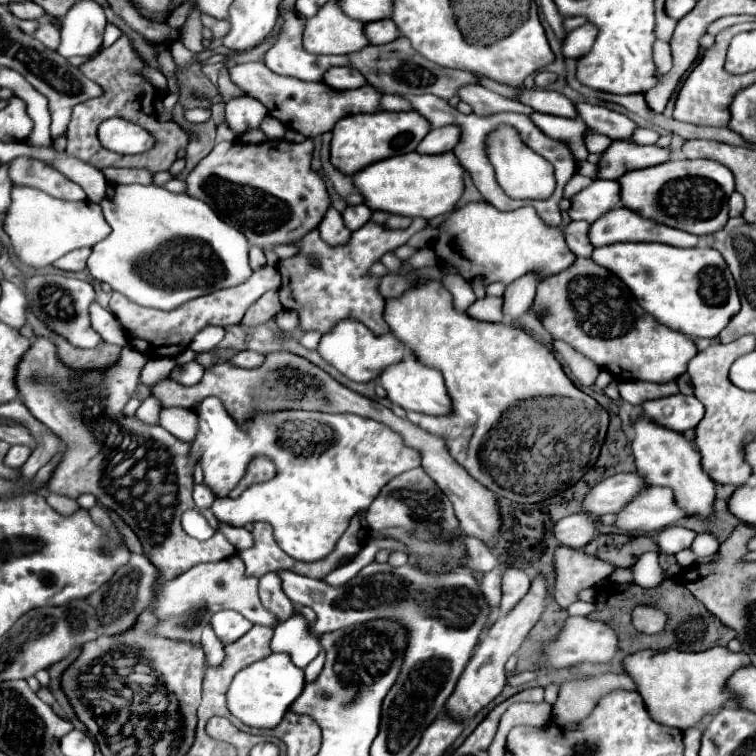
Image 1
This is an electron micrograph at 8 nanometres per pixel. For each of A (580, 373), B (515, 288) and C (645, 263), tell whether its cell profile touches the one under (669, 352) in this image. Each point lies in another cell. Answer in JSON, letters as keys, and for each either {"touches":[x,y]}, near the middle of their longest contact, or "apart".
{"A":{"touches":[579,352]},"B":{"touches":[535,294]},"C":{"touches":[637,300]}}

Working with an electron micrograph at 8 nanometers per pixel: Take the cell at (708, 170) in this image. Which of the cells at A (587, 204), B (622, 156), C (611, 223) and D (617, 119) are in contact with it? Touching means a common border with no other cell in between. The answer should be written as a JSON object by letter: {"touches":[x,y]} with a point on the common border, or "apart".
{"A":{"touches":[620,192]},"B":{"touches":[646,167]},"C":{"touches":[659,222]},"D":"apart"}

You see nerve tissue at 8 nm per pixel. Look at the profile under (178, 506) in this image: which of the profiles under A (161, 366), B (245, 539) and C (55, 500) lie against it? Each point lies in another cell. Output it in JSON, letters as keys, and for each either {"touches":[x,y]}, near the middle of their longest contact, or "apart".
{"A":{"touches":[141,370]},"B":{"touches":[227,538]},"C":{"touches":[62,494]}}

